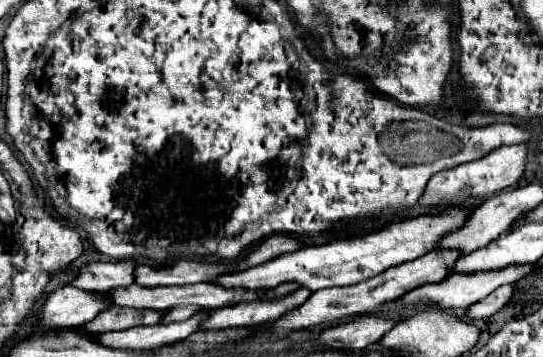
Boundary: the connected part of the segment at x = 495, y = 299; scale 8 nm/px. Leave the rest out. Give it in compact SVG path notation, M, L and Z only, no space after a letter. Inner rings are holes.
M514 284L496 288L490 296L486 296L484 300L480 300L468 308L468 318L484 318L484 316L496 314L498 310L502 310L510 302L512 290L514 290Z

